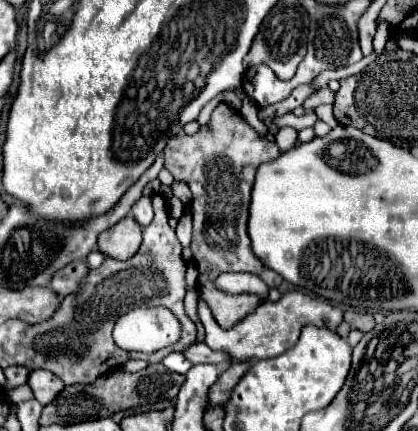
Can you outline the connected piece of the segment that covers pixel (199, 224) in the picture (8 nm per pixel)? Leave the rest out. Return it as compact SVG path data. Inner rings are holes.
M219 104L207 126L201 126L197 134L177 134L165 146L165 166L175 180L189 184L193 192L191 214L193 214L193 262L199 272L197 288L199 298L207 302L213 318L221 328L231 328L245 316L249 316L257 306L259 298L255 294L247 296L227 296L215 288L215 278L221 272L249 272L257 274L269 288L277 286L277 272L265 268L253 254L247 236L247 210L251 200L251 188L255 182L255 172L259 164L275 160L279 156L275 142L261 138L241 116L239 110Z

